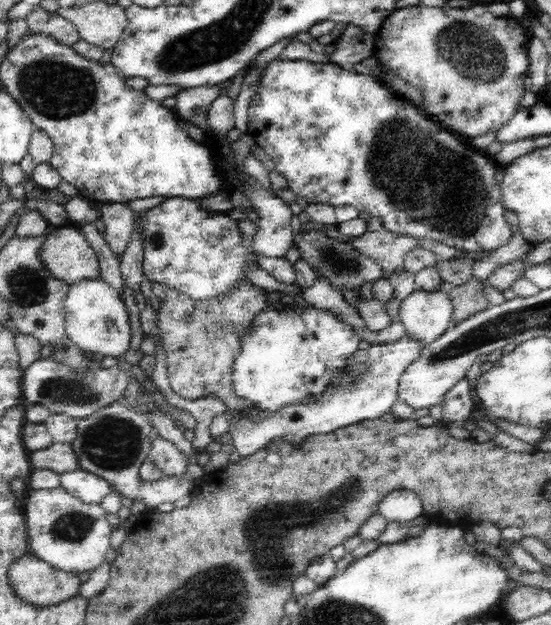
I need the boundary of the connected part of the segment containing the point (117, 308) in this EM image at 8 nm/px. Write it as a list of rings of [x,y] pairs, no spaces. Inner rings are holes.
[[[85,278],[69,287],[64,300],[65,335],[83,352],[120,358],[130,349],[132,338],[128,311],[118,292],[103,279]]]

